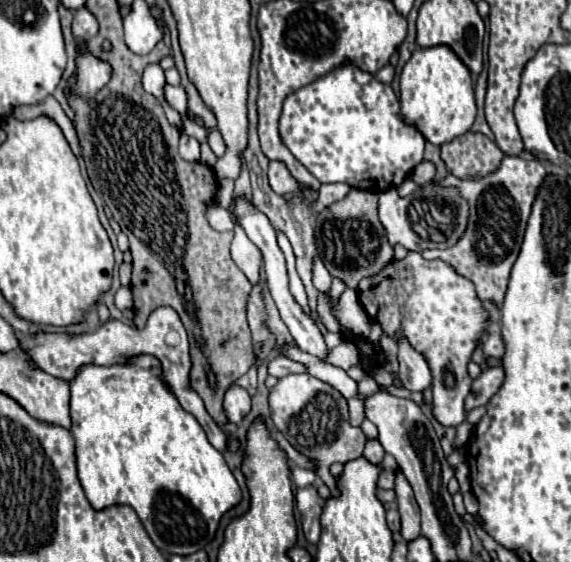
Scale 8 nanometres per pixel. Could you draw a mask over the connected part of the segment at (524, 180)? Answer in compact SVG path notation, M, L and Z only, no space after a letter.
M518 156L504 157L502 165L494 173L478 181L460 181L454 175L448 175L444 181L440 181L440 185L458 187L462 197L470 203L468 229L454 247L446 251L424 251L422 255L432 259L440 257L450 263L460 275L468 277L476 285L482 301L490 299L494 303L502 303L510 269L520 253L530 209L544 177L546 171L538 159L525 160Z

